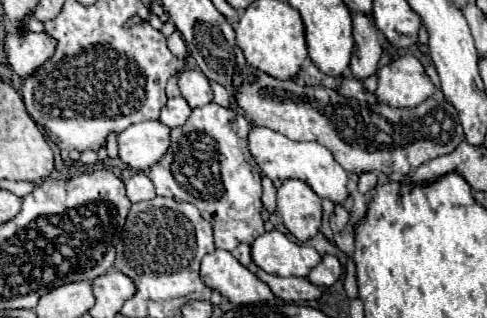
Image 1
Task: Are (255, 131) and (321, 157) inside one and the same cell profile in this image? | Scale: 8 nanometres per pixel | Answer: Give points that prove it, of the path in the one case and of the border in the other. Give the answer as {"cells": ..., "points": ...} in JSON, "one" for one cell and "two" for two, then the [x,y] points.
{"cells":"one","points":[[273,151]]}

